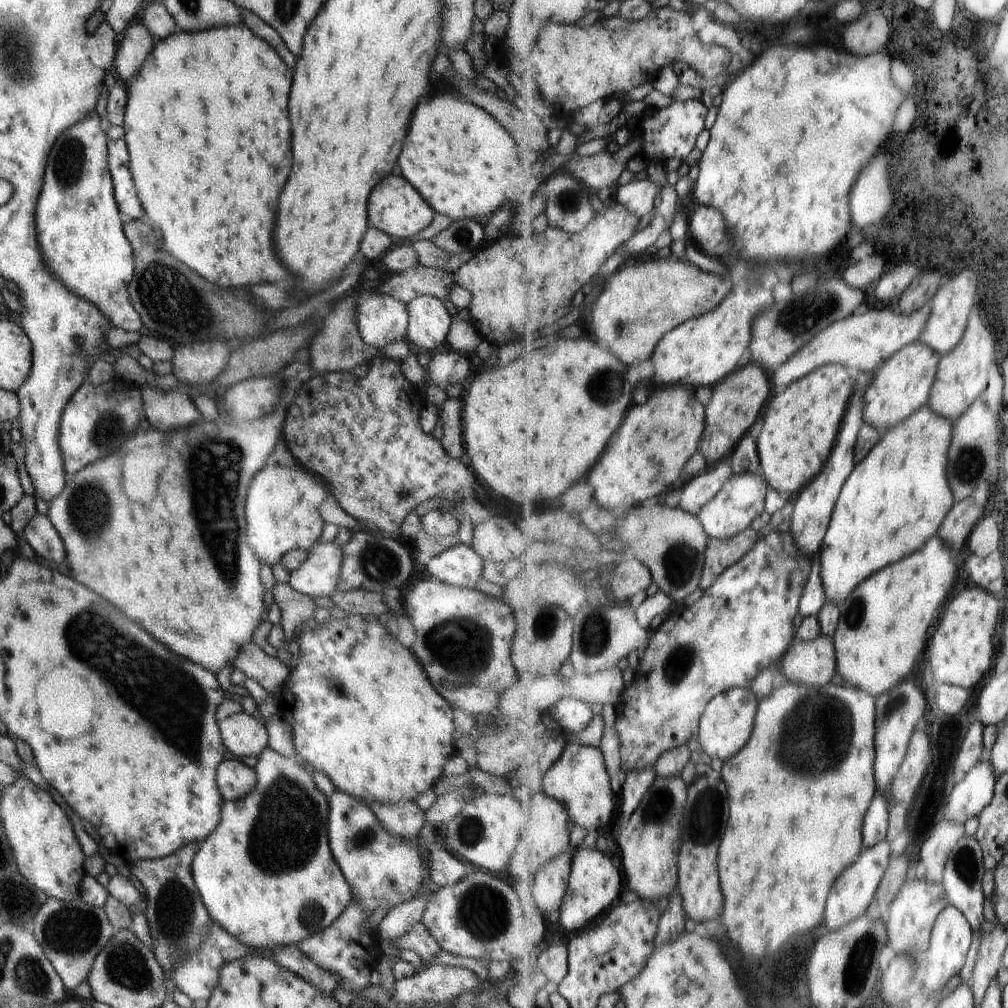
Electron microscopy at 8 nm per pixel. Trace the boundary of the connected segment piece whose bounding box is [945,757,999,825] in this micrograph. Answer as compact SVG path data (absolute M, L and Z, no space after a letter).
M986 757L960 784L955 785L945 819L966 825L972 818L980 817L994 800L998 779L992 762Z

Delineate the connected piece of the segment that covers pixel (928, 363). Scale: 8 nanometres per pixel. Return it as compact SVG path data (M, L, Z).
M919 340L896 353L877 370L876 378L866 392L864 410L868 414L868 422L882 428L886 434L890 428L900 426L918 410L930 405L942 358L943 354L939 350L934 350L932 346Z

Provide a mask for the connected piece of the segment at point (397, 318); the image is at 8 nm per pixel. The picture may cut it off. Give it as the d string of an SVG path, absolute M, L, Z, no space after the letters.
M367 289L358 294L356 322L362 342L381 353L388 344L407 340L406 304L377 290Z

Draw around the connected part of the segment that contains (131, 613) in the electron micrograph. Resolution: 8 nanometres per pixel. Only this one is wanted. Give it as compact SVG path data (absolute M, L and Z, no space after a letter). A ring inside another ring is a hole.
M290 402L280 406L278 414L268 414L254 420L234 420L228 414L218 416L216 420L204 420L196 422L188 428L182 430L172 430L172 432L160 432L149 427L148 430L138 430L136 434L132 434L114 454L93 462L90 466L85 466L82 470L74 473L72 480L68 480L64 490L60 492L56 498L50 501L47 512L48 520L60 534L62 542L64 542L64 550L66 550L66 566L71 572L71 577L87 586L92 592L104 596L108 602L112 602L114 606L118 606L128 618L132 618L134 622L142 624L154 638L158 638L160 642L164 642L166 646L170 646L172 652L196 662L198 666L206 668L208 672L212 672L218 678L222 678L229 674L233 669L234 660L240 652L242 646L252 642L253 631L262 622L262 614L264 612L264 584L262 584L260 576L261 562L258 562L254 550L248 546L248 537L246 534L247 522L244 512L244 500L246 500L246 492L250 488L248 478L252 478L254 474L258 474L262 468L266 466L266 460L270 458L274 452L274 446L280 437L280 428L282 420L286 416L286 410L290 406ZM136 470L146 470L150 472L150 486L152 488L152 496L148 498L150 502L142 502L142 500L132 500L126 492L126 484L132 484L132 476L136 474ZM98 516L102 518L100 524L94 526L94 518L98 520Z

